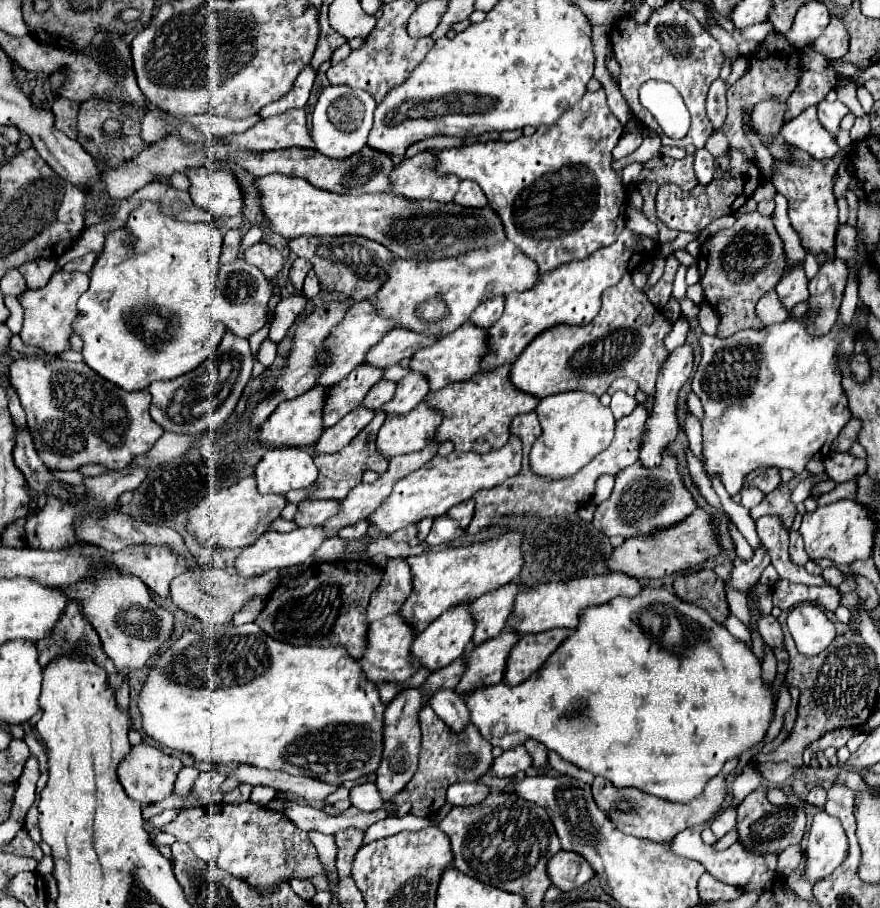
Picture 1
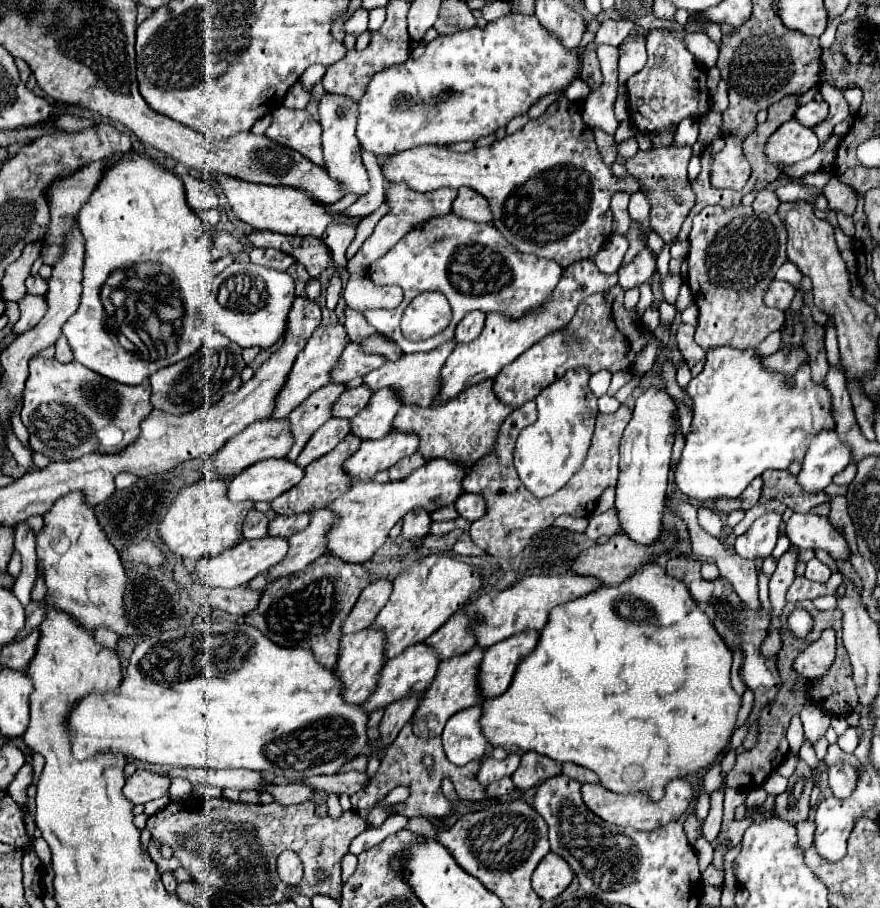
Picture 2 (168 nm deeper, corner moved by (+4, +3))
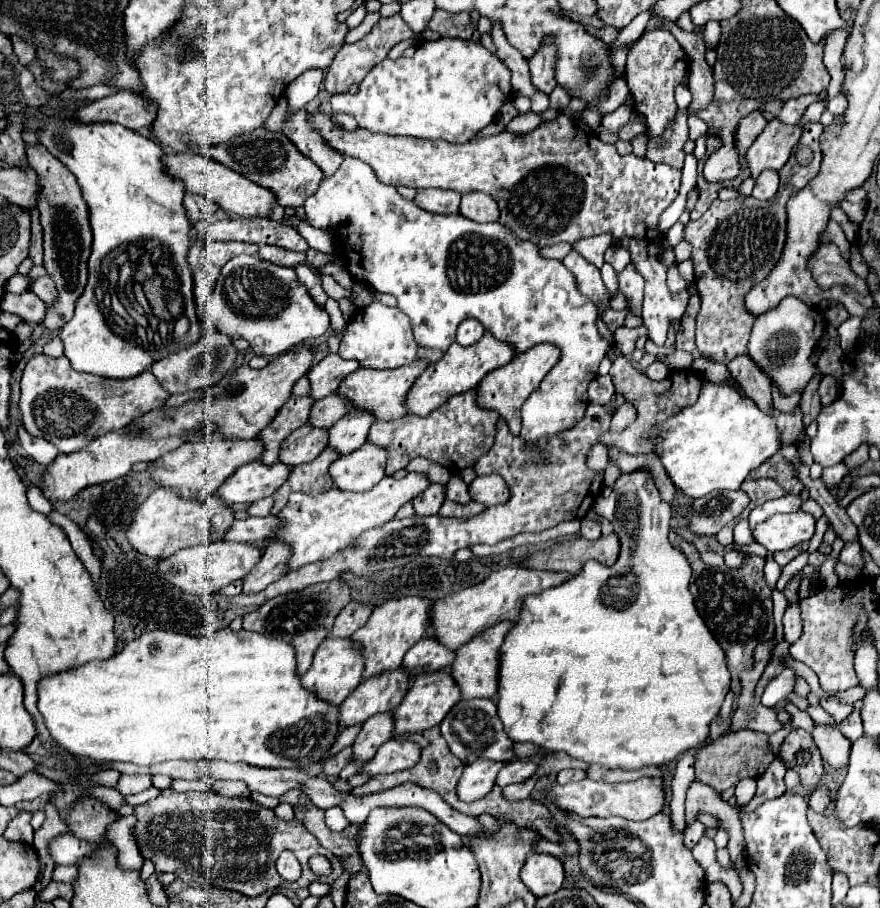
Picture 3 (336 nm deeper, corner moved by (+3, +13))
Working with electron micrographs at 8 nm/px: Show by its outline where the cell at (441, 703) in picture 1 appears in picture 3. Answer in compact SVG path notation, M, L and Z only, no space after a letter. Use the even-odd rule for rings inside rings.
M461 700L457 702L445 720L441 722L441 734L447 740L451 752L465 764L475 762L479 758L491 762L511 762L513 754L513 740L503 730L503 724L497 716L497 706L493 700Z

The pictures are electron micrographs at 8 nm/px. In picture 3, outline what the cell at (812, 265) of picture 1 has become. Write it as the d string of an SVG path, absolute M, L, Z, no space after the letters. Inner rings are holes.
M789 296L781 301L781 304L765 314L761 314L755 324L749 338L747 354L751 360L785 392L791 396L793 392L803 392L803 388L809 384L809 380L817 374L817 366L811 362L811 354L817 348L823 332L827 326L826 319L817 310L817 326L815 326L815 312L805 302Z

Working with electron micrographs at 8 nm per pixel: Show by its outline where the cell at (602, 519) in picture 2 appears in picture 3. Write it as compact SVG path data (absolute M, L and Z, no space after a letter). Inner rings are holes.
M589 518L581 520L581 536L587 540L597 540L601 536L601 524Z

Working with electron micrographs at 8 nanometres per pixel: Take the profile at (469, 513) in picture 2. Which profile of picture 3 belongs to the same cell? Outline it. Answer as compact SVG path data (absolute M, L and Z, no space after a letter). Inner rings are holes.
M489 474L489 476L477 476L469 484L469 492L473 500L485 504L485 506L495 506L495 504L505 504L511 496L509 486L501 476Z

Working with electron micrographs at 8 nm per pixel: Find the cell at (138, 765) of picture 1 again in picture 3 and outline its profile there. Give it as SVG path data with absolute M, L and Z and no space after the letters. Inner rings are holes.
M121 776L119 782L117 782L117 790L123 794L123 796L129 796L129 794L139 794L143 790L151 788L151 776Z

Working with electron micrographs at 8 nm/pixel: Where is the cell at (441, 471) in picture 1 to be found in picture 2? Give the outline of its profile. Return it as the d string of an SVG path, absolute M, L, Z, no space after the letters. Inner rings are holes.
M436 458L416 468L404 480L390 480L386 484L378 482L354 482L352 488L342 494L338 500L330 502L328 508L334 510L340 520L328 534L328 552L342 558L344 562L366 562L372 554L384 544L392 526L402 520L410 510L424 508L434 512L442 506L454 504L456 498L464 492L462 480L468 476L472 466L460 462L448 462L446 458Z

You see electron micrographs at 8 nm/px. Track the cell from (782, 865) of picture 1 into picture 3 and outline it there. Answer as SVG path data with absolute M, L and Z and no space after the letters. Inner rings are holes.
M817 784L817 786L813 788L811 798L809 798L809 808L813 808L815 812L823 812L829 802L831 802L831 798L829 798L829 788L827 788L825 784Z

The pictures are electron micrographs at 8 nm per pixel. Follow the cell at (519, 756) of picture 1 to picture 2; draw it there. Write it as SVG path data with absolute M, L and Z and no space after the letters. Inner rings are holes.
M508 754L508 758L504 760L494 760L494 758L486 758L482 762L482 768L478 770L478 780L482 786L496 782L504 776L512 776L516 772L520 764L520 756L518 754Z

